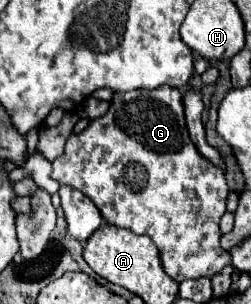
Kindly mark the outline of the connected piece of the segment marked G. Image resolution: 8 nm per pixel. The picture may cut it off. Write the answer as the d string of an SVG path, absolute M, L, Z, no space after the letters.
M177 88L117 92L109 110L91 120L81 134L71 134L63 156L53 162L53 180L83 192L95 202L107 224L127 228L133 234L147 234L159 248L161 264L175 282L189 278L211 278L231 264L227 250L219 246L219 218L225 214L227 182L223 170L205 160L193 146L183 112L183 94Z

